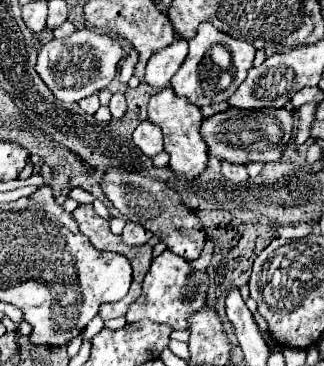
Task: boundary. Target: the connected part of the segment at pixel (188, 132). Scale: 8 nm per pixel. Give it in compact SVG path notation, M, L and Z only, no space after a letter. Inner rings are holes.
M170 87L160 89L154 97L148 101L148 121L154 125L160 125L164 133L164 149L170 153L170 167L178 173L182 173L186 179L194 179L200 171L206 167L206 143L200 137L200 123L204 115L196 105L192 105L188 99L178 97Z

